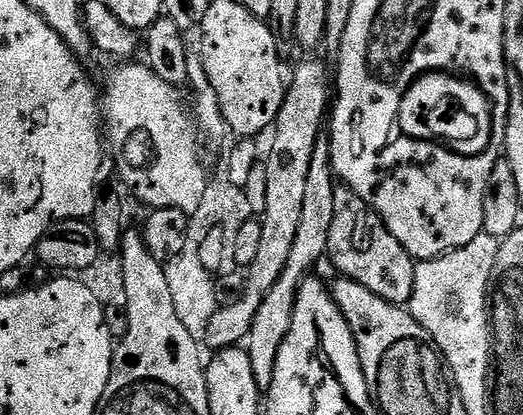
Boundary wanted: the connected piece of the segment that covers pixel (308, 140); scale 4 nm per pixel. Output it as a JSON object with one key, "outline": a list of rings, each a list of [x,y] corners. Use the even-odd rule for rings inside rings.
{"outline":[[[302,63],[294,71],[294,76],[289,76],[288,86],[284,91],[282,108],[272,128],[274,144],[270,147],[270,156],[264,159],[268,173],[268,205],[266,211],[260,216],[262,232],[260,233],[260,250],[252,260],[252,265],[245,272],[246,288],[242,296],[235,303],[219,306],[218,312],[208,321],[204,343],[213,349],[224,347],[237,347],[245,340],[252,329],[252,321],[256,317],[256,309],[260,309],[260,301],[268,297],[268,289],[280,281],[280,273],[284,273],[284,265],[288,262],[288,252],[292,250],[292,241],[296,238],[296,229],[300,226],[300,208],[304,205],[304,188],[308,185],[308,169],[312,165],[312,153],[320,142],[321,133],[324,131],[324,120],[328,115],[328,104],[332,99],[332,91],[326,88],[326,67],[322,63]]]}

